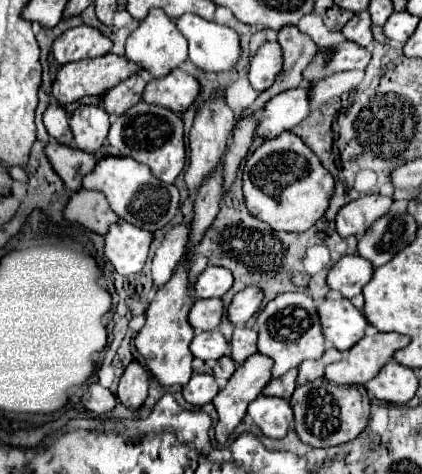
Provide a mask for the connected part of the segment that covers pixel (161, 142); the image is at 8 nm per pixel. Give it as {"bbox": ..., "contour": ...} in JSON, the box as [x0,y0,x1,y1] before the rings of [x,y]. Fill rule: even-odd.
{"bbox":[108,100,186,184],"contour":[[[144,100],[128,108],[126,114],[118,116],[112,122],[110,132],[108,132],[108,142],[120,152],[120,156],[130,156],[136,162],[146,164],[152,170],[152,174],[156,174],[156,178],[160,178],[166,184],[174,184],[176,176],[182,172],[184,162],[186,162],[182,118],[172,110],[146,104]]]}

